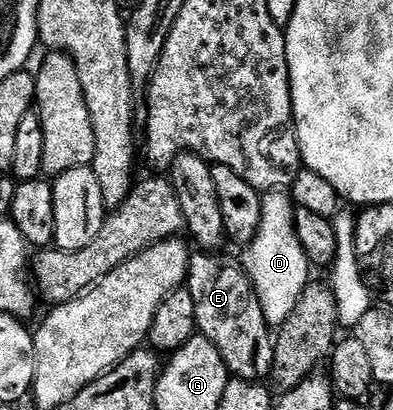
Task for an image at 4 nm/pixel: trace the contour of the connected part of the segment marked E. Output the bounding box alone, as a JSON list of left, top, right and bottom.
[185,254,274,382]

